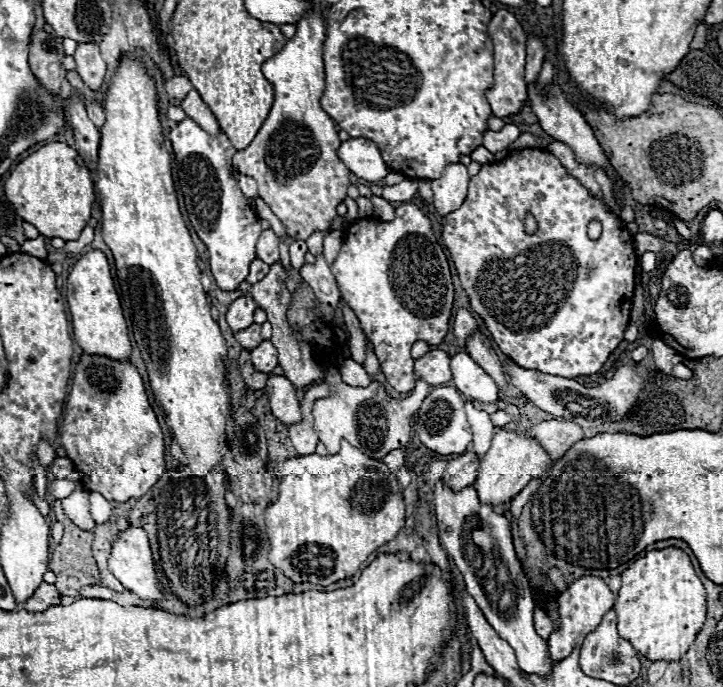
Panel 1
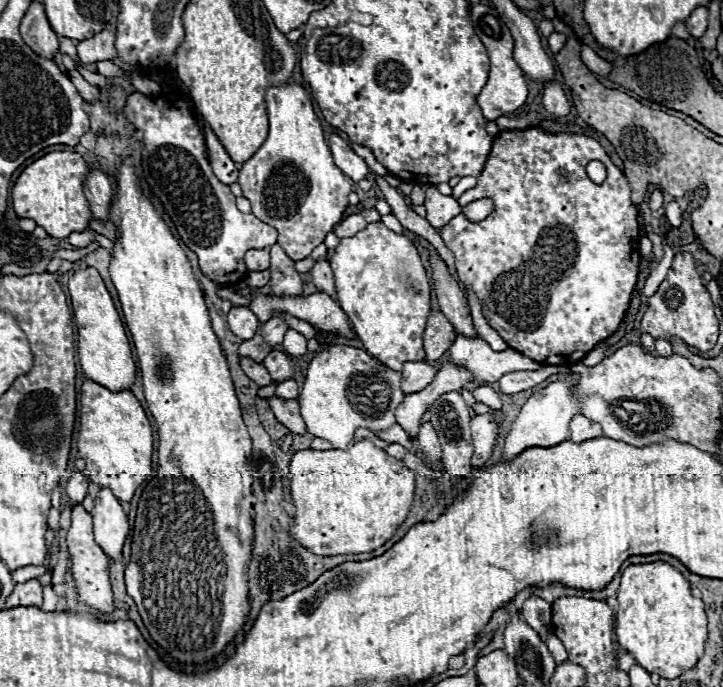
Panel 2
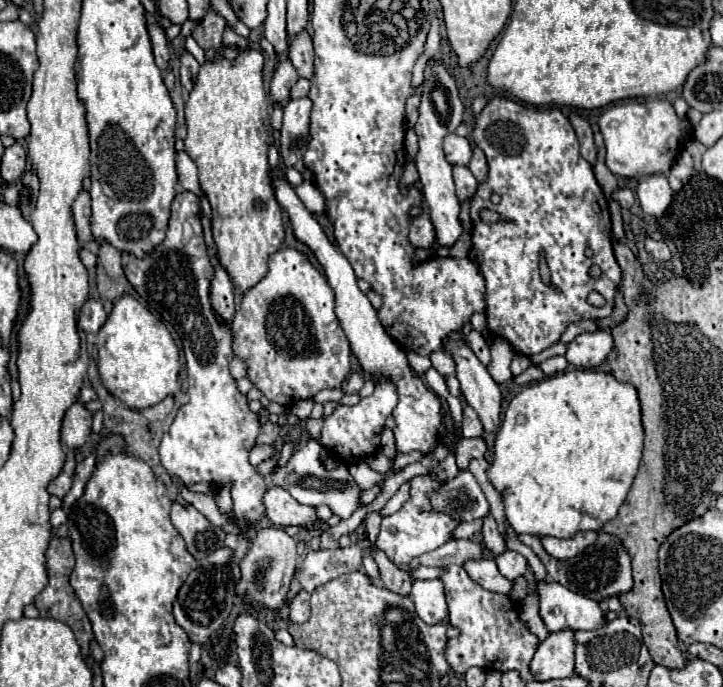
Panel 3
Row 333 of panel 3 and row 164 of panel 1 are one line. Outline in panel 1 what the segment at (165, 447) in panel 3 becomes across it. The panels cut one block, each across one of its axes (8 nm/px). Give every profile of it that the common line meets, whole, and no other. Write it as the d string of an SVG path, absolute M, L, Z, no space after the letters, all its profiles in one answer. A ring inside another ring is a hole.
M184 118L182 122L178 122L176 128L170 130L170 142L172 142L174 154L176 154L176 164L180 166L180 170L178 170L178 184L180 184L182 196L184 196L184 206L186 206L186 212L188 212L192 228L196 230L198 238L208 248L212 276L214 276L218 288L222 288L222 290L236 290L238 284L242 280L246 280L246 276L248 276L250 262L256 258L256 248L254 246L256 246L258 236L262 234L262 226L260 226L258 216L254 214L252 200L246 198L240 192L240 188L236 184L236 178L234 178L234 174L230 170L232 168L232 156L234 156L236 148L228 142L226 134L220 134L220 136L214 138L214 136L206 134L190 118Z

